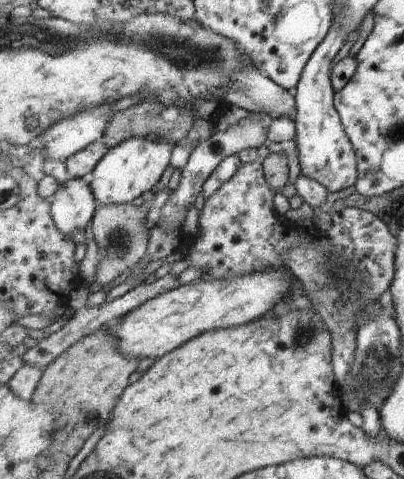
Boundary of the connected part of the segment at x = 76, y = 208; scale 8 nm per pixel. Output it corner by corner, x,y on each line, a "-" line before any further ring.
89,178
66,181
51,199
52,216
65,235
83,229
94,218
98,204

